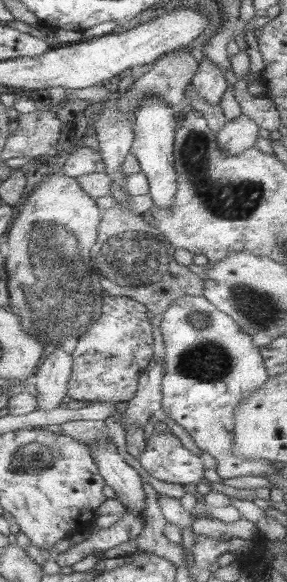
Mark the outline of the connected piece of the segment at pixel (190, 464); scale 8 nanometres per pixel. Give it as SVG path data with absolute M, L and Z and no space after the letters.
M169 430L153 433L138 459L149 475L163 482L196 486L205 481L203 458L183 447Z

